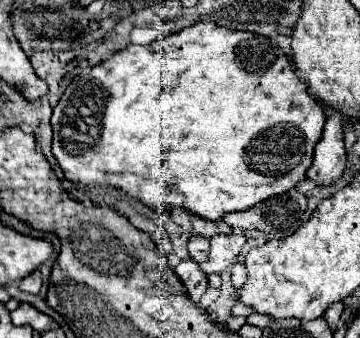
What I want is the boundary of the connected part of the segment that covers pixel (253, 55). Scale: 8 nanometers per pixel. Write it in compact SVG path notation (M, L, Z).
M196 23L178 33L162 37L150 45L128 45L124 51L114 53L110 59L94 65L86 77L74 77L68 85L66 93L54 107L52 115L52 153L58 165L64 171L64 177L82 183L82 185L114 185L124 189L126 193L138 197L142 203L154 209L170 209L184 207L190 213L196 213L204 219L218 221L222 215L230 211L242 211L266 197L282 195L296 187L306 177L308 167L312 165L314 145L322 137L326 115L322 105L308 93L308 87L294 73L294 63L288 55L282 53L280 47L270 45L270 39L250 31L234 31L220 27L216 23Z

